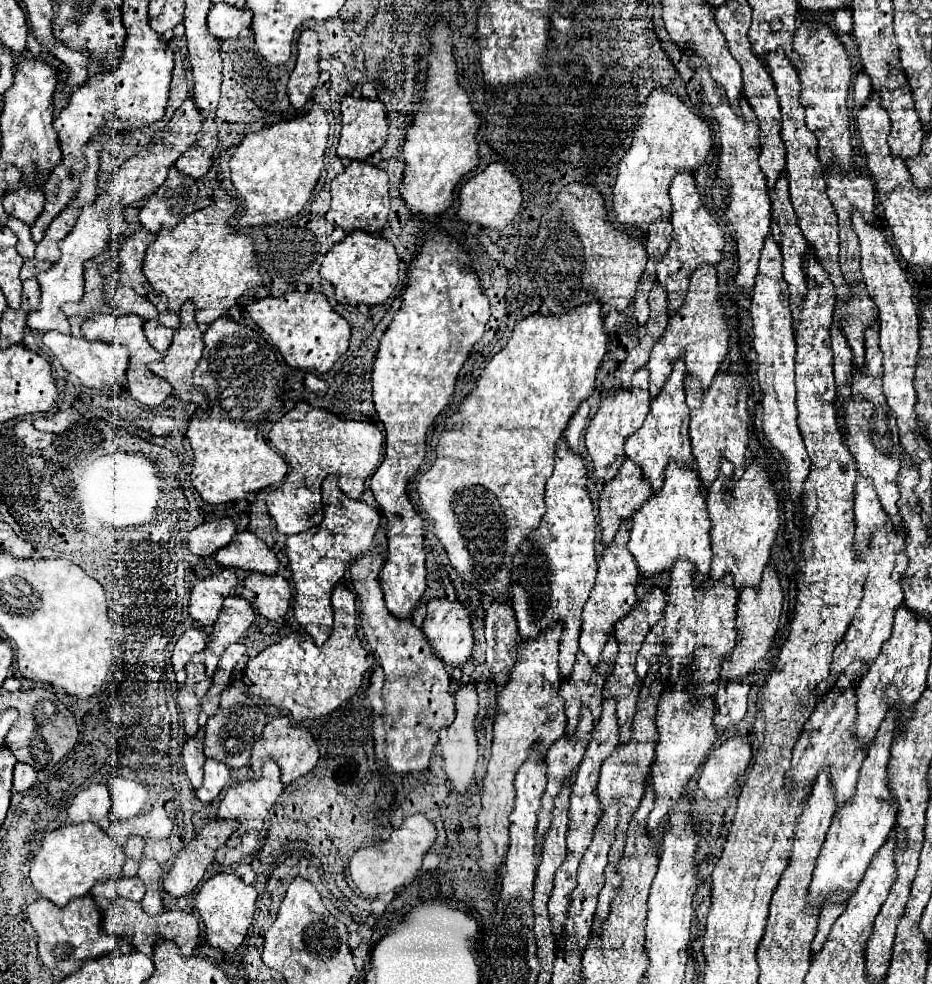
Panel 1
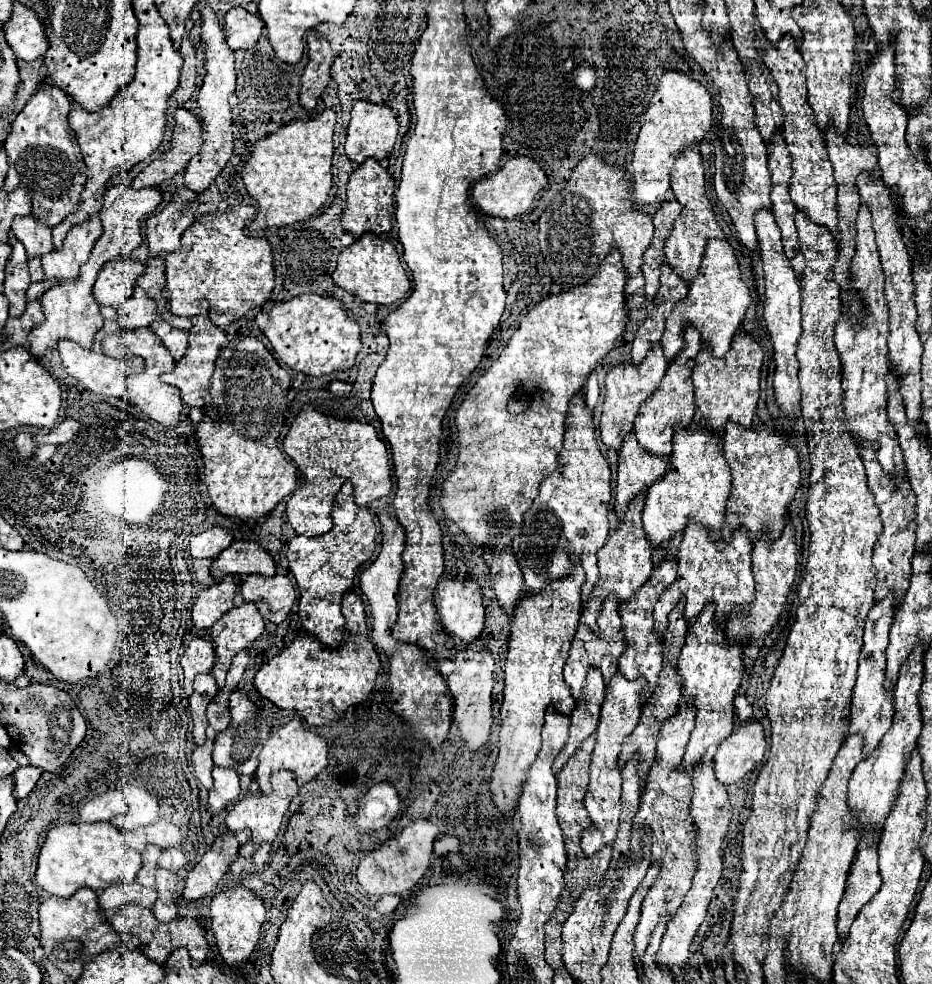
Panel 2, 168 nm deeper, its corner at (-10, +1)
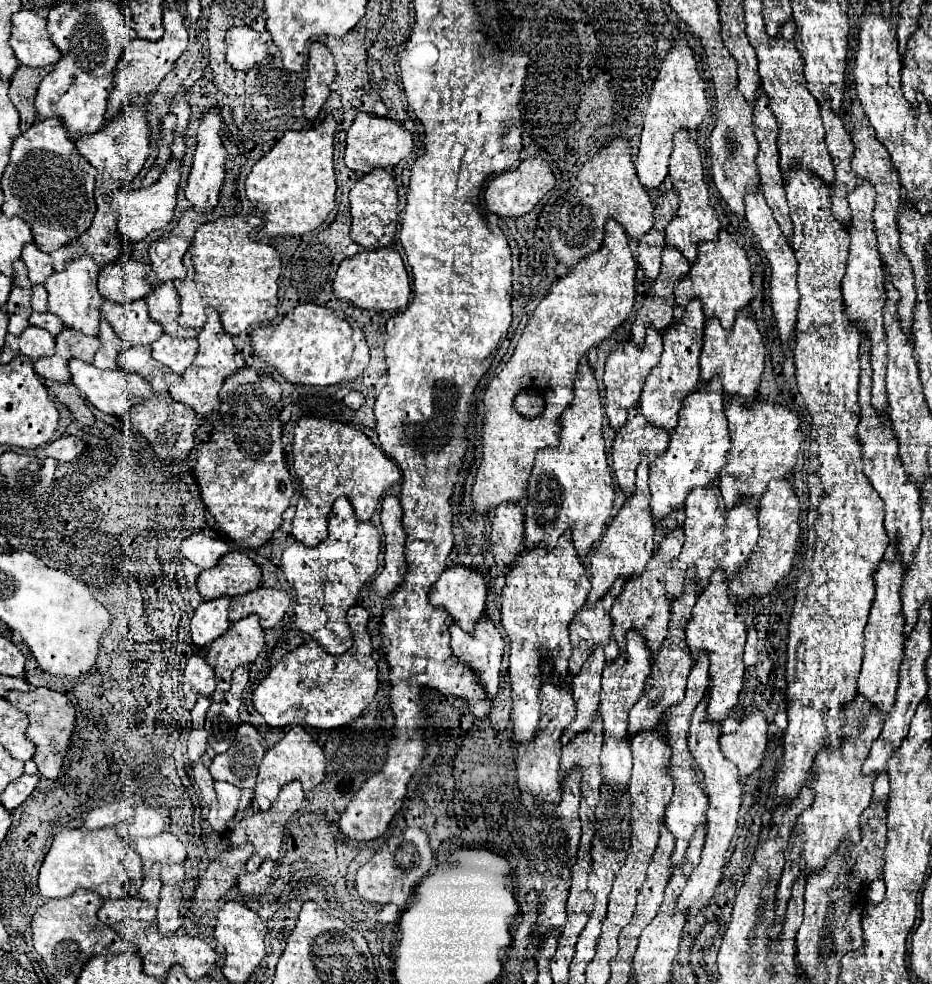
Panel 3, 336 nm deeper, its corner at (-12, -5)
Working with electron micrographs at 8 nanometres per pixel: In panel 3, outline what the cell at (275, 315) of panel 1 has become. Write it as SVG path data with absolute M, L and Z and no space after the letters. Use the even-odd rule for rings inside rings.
M312 302L296 306L290 316L284 316L280 320L280 324L258 326L252 332L252 350L256 354L260 354L272 368L278 368L280 374L288 382L310 384L310 386L330 386L330 384L354 380L364 372L364 368L368 366L368 358L370 358L368 344L364 340L362 330L358 328L358 324L354 324L354 328L352 328L342 312L336 312L332 308L324 308L324 306L318 306Z

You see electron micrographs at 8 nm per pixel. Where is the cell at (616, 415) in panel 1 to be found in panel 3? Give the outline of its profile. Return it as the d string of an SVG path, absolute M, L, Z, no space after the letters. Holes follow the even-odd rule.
M650 328L646 334L646 344L642 350L638 350L632 342L626 346L618 346L606 360L606 370L604 370L604 386L606 386L606 414L608 414L608 424L610 428L618 430L626 424L628 420L628 410L638 406L646 376L652 372L652 368L658 364L662 354L662 336Z

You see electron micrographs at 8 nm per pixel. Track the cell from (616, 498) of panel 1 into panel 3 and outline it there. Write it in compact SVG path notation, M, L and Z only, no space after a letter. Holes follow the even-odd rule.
M630 408L628 422L618 430L612 446L612 468L618 484L626 496L636 492L636 468L646 454L656 460L668 448L668 434L660 428L652 428L638 408Z

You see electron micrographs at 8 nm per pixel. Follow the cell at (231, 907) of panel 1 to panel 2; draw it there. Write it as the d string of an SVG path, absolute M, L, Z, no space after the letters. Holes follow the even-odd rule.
M236 886L232 890L222 890L214 896L210 904L210 918L212 918L210 926L214 930L218 950L224 962L232 966L232 964L242 964L254 952L262 932L262 924L266 922L266 912L264 912L264 902L254 892Z

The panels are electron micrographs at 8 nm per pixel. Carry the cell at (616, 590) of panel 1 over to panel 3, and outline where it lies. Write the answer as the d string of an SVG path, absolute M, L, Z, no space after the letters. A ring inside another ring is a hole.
M642 456L642 462L636 470L636 492L626 500L626 504L620 508L608 530L602 534L600 546L590 558L588 578L592 582L592 590L588 594L590 606L594 606L602 596L608 592L608 588L614 584L616 578L628 580L630 576L646 570L646 564L650 556L654 554L654 520L650 516L650 486L648 486L648 466L650 460Z

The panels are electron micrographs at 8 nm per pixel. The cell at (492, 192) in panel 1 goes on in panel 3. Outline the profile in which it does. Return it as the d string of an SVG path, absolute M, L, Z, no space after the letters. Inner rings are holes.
M542 158L522 160L518 168L506 170L500 176L490 180L490 184L484 192L486 208L502 218L518 218L518 216L532 212L532 208L548 194L548 174L552 174L552 170L546 160L542 160Z

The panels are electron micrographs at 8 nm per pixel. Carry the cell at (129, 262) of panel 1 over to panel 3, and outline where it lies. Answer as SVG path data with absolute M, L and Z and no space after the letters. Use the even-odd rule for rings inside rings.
M158 284L158 288L152 288L152 292L146 296L146 304L150 308L150 318L160 322L164 332L170 336L178 336L178 316L180 316L180 296L176 288L168 284Z

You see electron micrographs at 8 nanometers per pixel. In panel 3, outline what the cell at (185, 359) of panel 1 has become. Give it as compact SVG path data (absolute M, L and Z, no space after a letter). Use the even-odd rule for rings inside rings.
M212 306L206 308L206 316L208 316L208 320L206 320L206 324L198 336L198 342L200 342L198 354L196 354L194 362L182 374L182 384L170 386L170 396L176 402L184 402L184 404L192 406L198 416L212 420L218 414L218 406L220 406L218 394L220 394L222 382L226 376L234 374L234 370L236 370L236 362L234 362L236 348L234 348L232 336L224 332L224 328L220 324L220 316Z

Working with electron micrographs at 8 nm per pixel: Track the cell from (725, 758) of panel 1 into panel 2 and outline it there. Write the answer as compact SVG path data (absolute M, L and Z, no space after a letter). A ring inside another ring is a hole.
M746 722L718 746L714 756L714 770L720 782L734 784L760 766L766 752L766 736L760 722Z

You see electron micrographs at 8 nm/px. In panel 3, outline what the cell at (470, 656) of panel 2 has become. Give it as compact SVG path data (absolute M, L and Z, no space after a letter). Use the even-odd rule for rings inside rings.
M482 616L472 634L462 632L456 624L450 626L452 650L462 664L466 664L476 676L486 692L488 700L494 700L498 692L500 662L504 656L504 642L494 622Z

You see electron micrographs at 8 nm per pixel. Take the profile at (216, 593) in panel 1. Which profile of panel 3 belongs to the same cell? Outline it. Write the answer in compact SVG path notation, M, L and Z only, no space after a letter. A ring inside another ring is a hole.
M220 596L218 600L206 600L196 608L190 620L190 634L196 646L206 646L214 638L222 636L222 632L226 632L226 628L230 626L228 606L230 598Z

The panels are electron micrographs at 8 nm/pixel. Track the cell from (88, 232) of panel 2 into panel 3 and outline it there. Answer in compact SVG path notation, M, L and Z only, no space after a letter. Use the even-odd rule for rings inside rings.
M82 254L74 260L68 260L62 272L52 272L46 278L44 286L48 290L48 310L54 312L64 322L64 326L80 330L84 334L98 334L98 322L100 322L98 308L104 304L104 298L96 290L98 272L100 268L92 260L92 256Z

